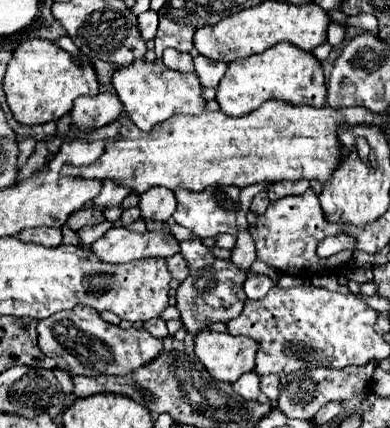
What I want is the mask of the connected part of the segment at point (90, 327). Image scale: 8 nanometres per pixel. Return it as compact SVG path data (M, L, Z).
M73 307L69 311L55 313L47 319L41 319L37 325L39 347L41 351L57 361L59 369L69 371L71 375L129 375L139 367L151 363L159 357L163 343L155 339L145 329L121 329L109 325L101 315L89 307Z

